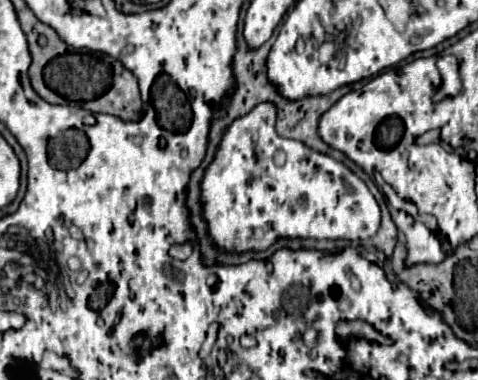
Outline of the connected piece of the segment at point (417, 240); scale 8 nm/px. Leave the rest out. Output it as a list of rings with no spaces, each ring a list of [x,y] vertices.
[[[418,221],[406,231],[406,247],[408,247],[406,265],[438,263],[438,261],[442,261],[440,237],[434,235],[432,231],[428,231]]]

